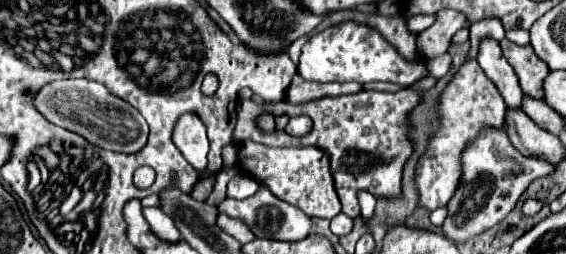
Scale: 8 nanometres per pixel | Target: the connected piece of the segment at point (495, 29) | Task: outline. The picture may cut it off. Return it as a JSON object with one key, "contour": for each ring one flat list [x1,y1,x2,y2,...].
{"contour":[[487,18,487,20,481,20,481,22,475,22,473,26,469,28,469,42,470,50,467,54,466,60,473,60,477,56,477,50,479,50,479,40,481,36,493,36,495,40,503,40,505,36,505,28,501,24,499,18]]}

